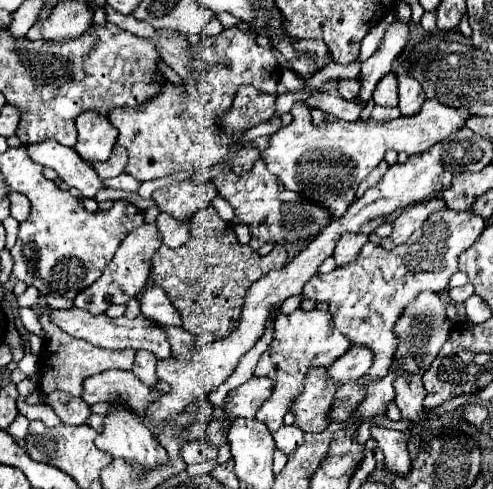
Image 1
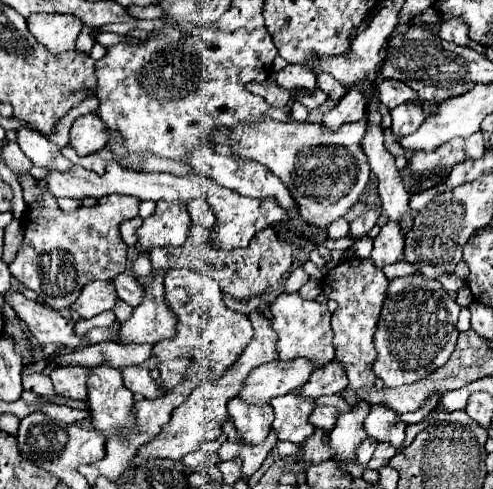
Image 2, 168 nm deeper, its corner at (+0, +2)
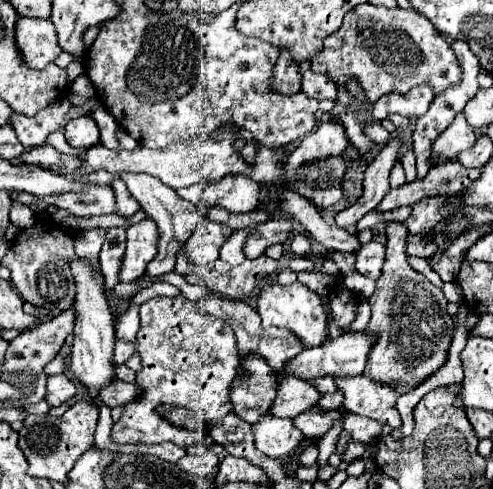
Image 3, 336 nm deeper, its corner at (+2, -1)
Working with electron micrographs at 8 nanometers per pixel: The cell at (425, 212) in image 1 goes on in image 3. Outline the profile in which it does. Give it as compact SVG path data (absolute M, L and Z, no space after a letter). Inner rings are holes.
M372 240L370 244L364 244L358 252L356 252L356 270L364 276L370 278L378 278L382 274L382 264L384 264L384 244L376 244L376 240Z

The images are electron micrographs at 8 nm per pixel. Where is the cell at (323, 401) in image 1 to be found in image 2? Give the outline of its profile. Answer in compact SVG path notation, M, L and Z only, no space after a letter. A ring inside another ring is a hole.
M286 393L270 403L274 407L272 431L276 433L278 441L302 445L314 433L314 427L308 423L308 415L314 409L312 399L304 399L298 393Z

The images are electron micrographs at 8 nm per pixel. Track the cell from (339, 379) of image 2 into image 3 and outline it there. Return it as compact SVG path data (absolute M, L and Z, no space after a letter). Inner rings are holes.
M286 378L282 380L282 384L278 386L276 392L276 400L270 406L270 412L274 416L282 416L282 418L296 418L298 414L310 410L320 398L320 390L316 386L312 386L310 382L304 382L300 378Z

